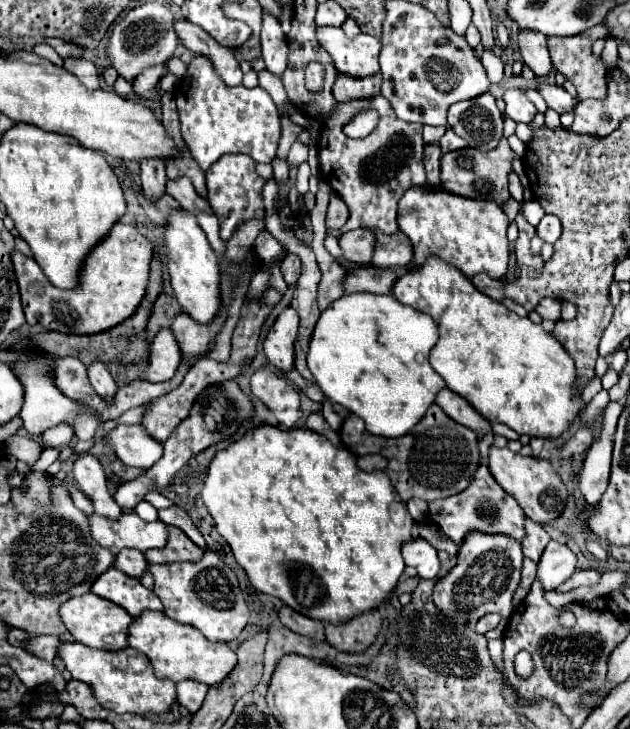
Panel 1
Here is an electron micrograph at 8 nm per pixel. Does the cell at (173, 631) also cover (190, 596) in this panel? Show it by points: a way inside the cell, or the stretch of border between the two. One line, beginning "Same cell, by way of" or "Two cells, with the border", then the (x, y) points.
Two cells, with the border (164, 612), (169, 618), (181, 624), (188, 624), (193, 626), (193, 628), (197, 628), (211, 642), (229, 644)

